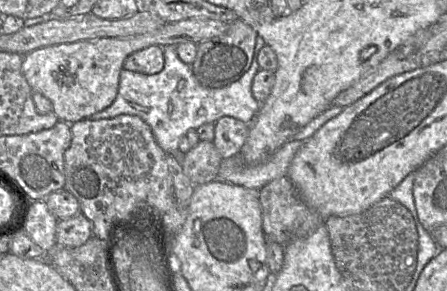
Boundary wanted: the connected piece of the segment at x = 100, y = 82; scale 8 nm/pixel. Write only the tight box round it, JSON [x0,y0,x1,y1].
[22,19,229,123]

